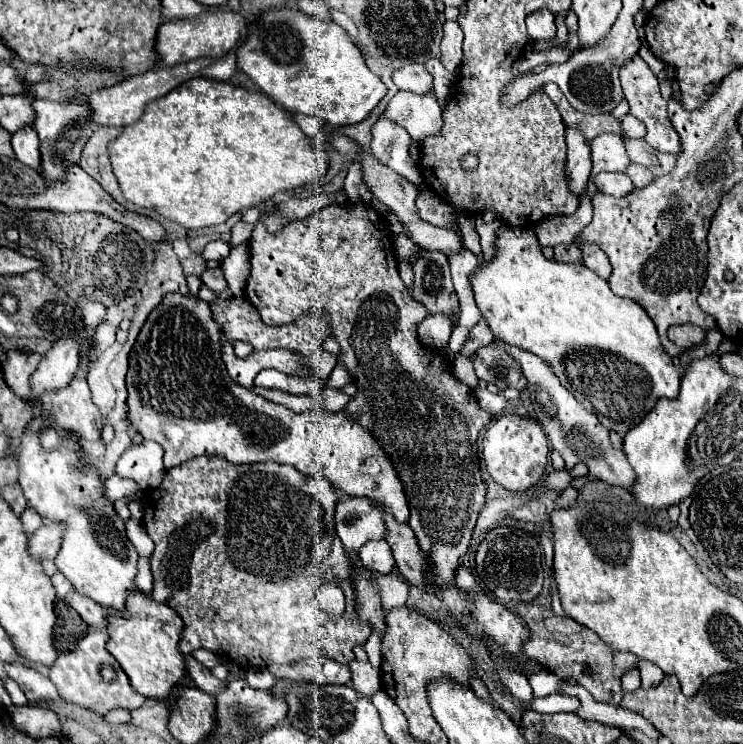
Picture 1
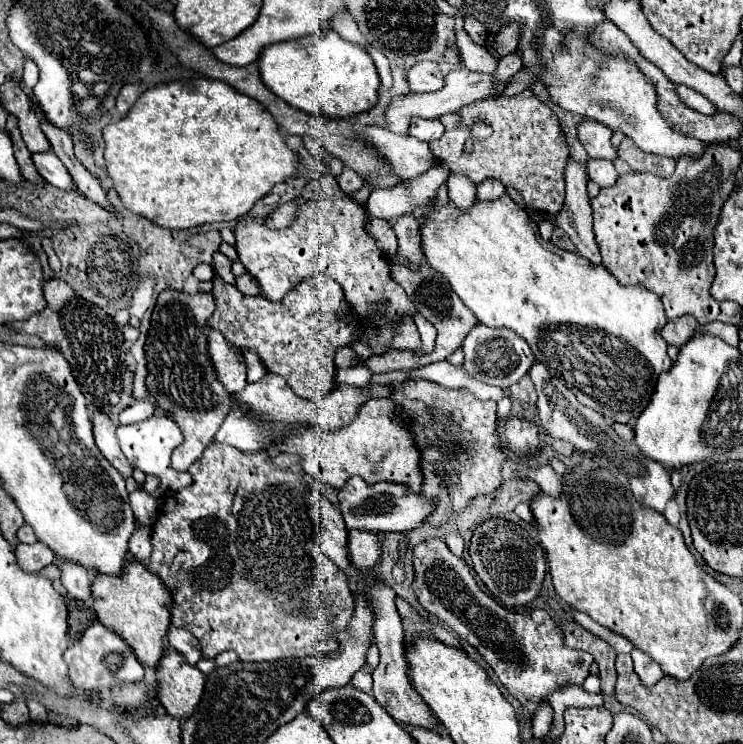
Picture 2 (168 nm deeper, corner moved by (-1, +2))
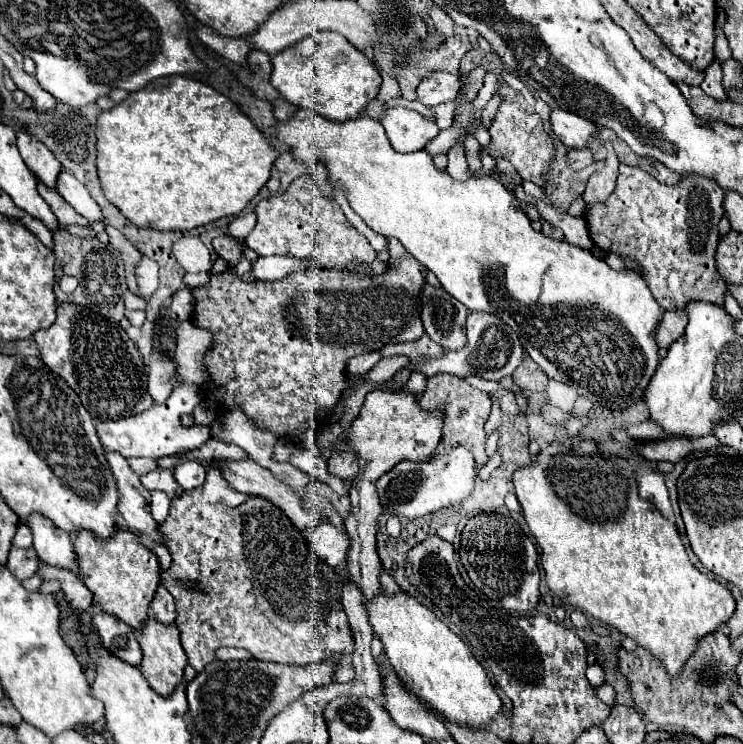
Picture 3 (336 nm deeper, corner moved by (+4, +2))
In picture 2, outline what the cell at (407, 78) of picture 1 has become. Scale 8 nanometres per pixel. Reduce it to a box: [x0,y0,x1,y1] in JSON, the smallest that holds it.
[408,61,444,93]

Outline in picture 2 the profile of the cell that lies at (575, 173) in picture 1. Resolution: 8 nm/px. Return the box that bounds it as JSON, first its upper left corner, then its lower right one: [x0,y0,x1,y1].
[554,159,602,265]

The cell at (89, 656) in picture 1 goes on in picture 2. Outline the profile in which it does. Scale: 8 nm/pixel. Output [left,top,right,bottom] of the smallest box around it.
[64,623,144,691]

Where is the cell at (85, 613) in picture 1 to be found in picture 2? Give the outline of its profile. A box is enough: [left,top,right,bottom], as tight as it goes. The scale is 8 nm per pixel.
[54,559,92,601]

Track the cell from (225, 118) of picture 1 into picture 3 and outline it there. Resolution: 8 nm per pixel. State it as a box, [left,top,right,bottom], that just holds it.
[97,75,277,231]

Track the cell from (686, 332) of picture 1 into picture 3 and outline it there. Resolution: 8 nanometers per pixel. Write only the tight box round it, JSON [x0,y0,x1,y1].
[657,311,687,347]

